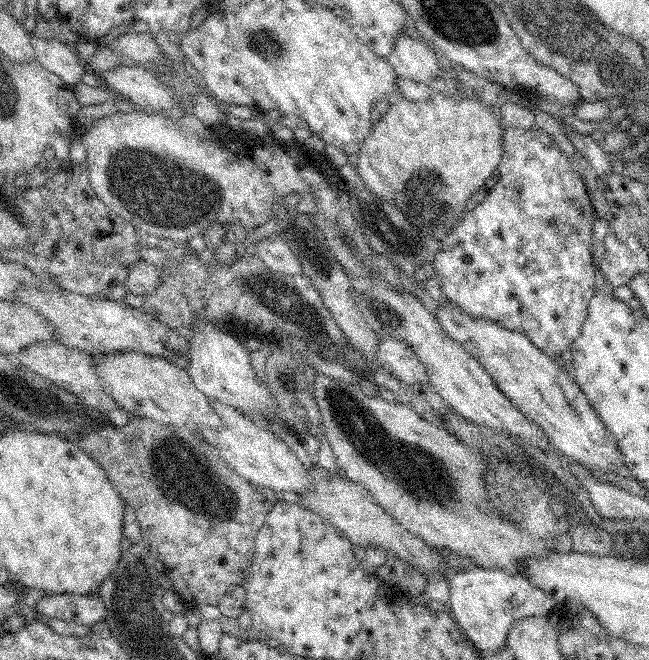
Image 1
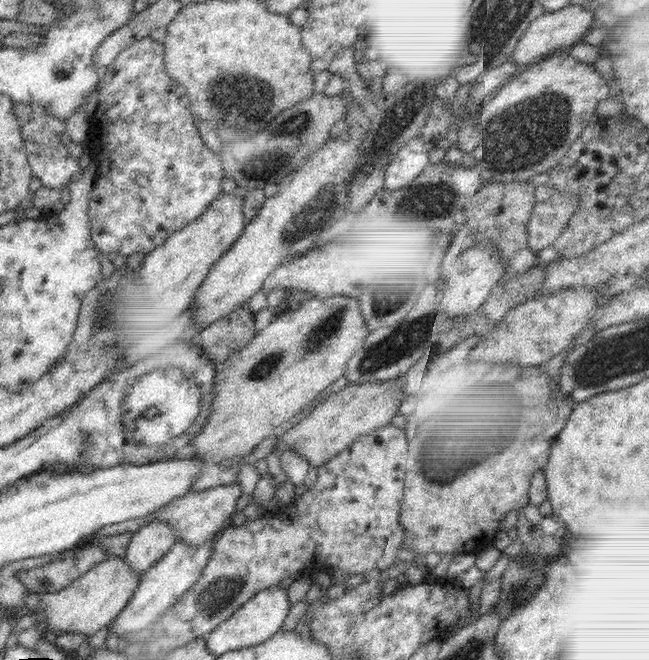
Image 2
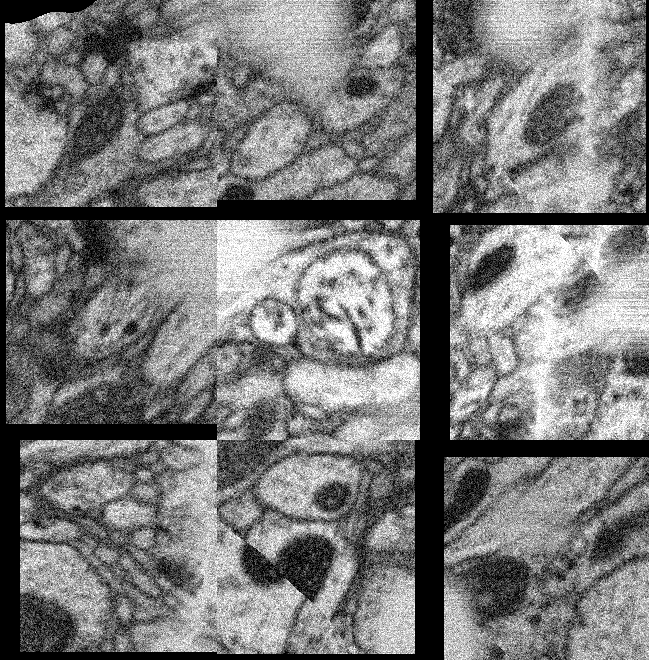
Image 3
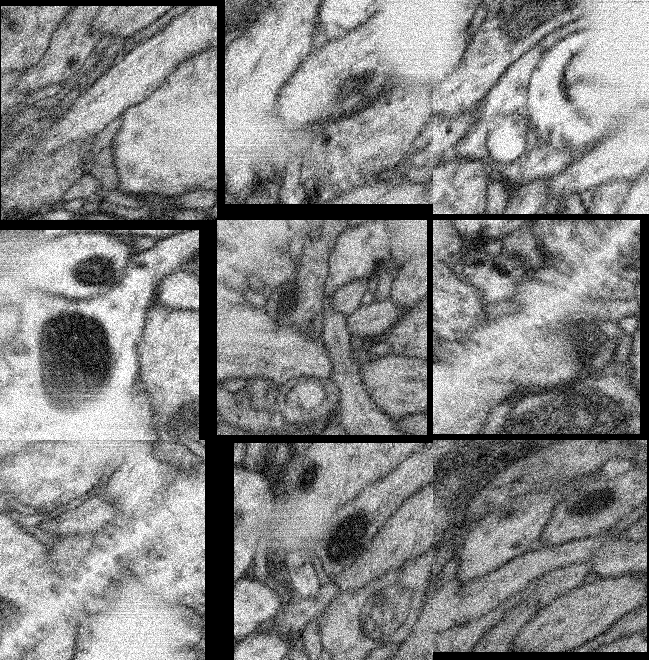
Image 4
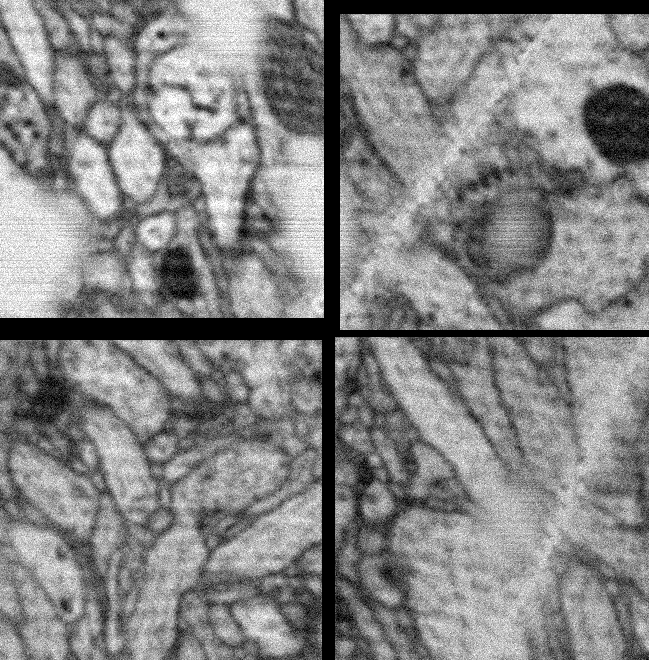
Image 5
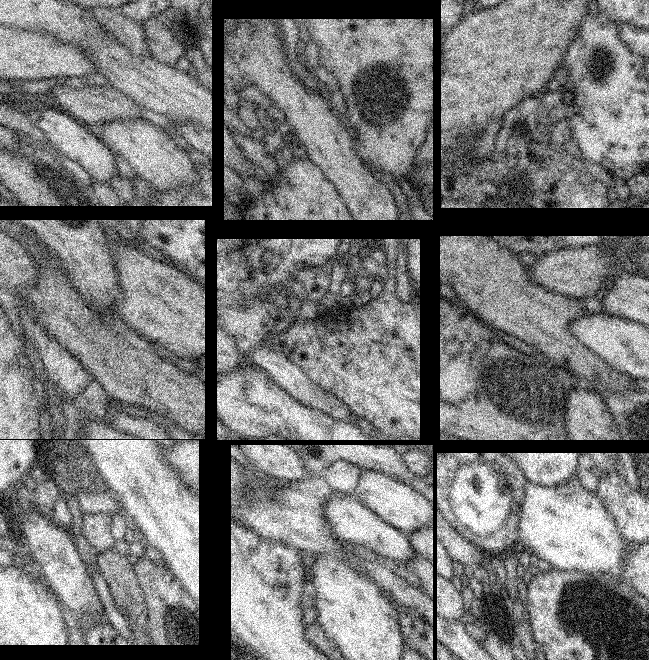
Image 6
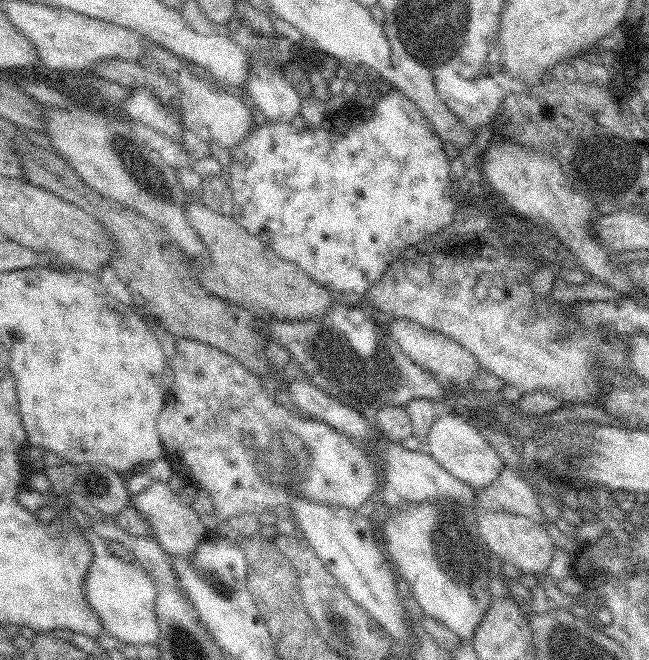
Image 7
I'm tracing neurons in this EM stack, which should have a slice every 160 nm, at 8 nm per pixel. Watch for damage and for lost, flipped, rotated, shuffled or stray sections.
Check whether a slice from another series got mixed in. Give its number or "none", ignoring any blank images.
none

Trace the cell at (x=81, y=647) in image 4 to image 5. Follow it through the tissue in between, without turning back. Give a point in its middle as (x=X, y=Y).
(x=96, y=368)

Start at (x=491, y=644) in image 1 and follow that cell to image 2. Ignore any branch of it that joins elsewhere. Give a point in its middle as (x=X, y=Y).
(x=198, y=516)

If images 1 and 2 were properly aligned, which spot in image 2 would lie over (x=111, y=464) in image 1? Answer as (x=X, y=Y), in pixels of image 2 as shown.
(x=555, y=415)

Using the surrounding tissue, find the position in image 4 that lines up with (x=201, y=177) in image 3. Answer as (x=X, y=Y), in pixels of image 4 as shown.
(x=364, y=367)

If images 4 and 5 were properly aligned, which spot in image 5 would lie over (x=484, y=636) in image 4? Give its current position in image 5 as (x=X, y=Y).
(x=592, y=503)

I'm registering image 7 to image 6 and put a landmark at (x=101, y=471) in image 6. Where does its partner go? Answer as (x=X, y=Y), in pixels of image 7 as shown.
(x=235, y=460)

